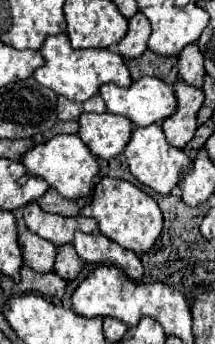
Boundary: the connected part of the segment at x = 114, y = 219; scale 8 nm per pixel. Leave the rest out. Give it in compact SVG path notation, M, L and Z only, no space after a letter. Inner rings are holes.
M104 177L94 189L92 203L82 207L80 215L94 217L98 221L100 233L104 233L108 239L116 241L118 245L122 245L134 253L150 251L154 241L162 233L162 213L160 213L158 203L148 193L144 193L136 185L122 181L122 179Z

